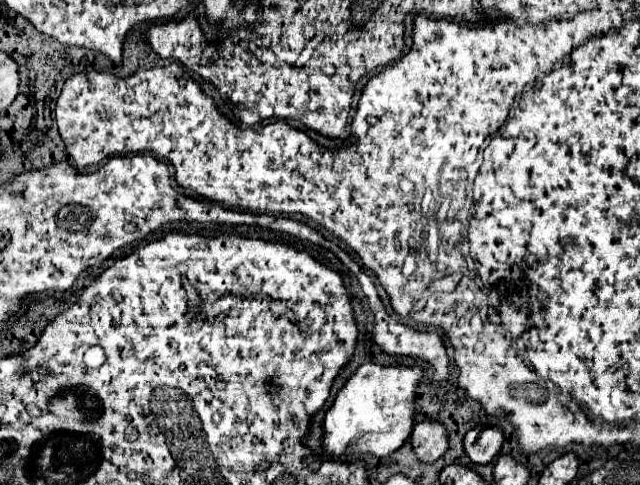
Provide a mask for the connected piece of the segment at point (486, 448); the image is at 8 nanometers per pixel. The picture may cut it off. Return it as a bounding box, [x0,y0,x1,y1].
[465,425,505,465]

